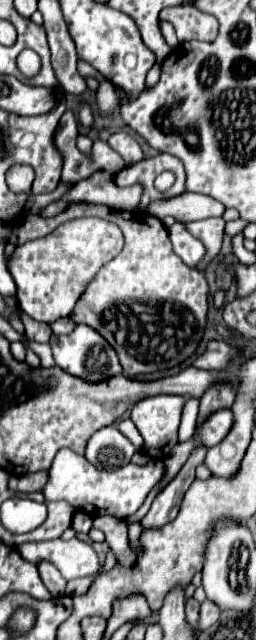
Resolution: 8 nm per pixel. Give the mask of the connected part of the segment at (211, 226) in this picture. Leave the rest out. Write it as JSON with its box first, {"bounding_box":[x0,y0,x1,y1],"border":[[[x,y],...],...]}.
{"bounding_box":[189,217,225,271],"border":[[[211,217],[211,219],[201,219],[201,221],[191,221],[189,223],[189,233],[195,233],[195,237],[205,245],[207,257],[201,261],[199,269],[203,271],[205,265],[217,257],[223,241],[223,225],[225,221],[221,217]]]}

